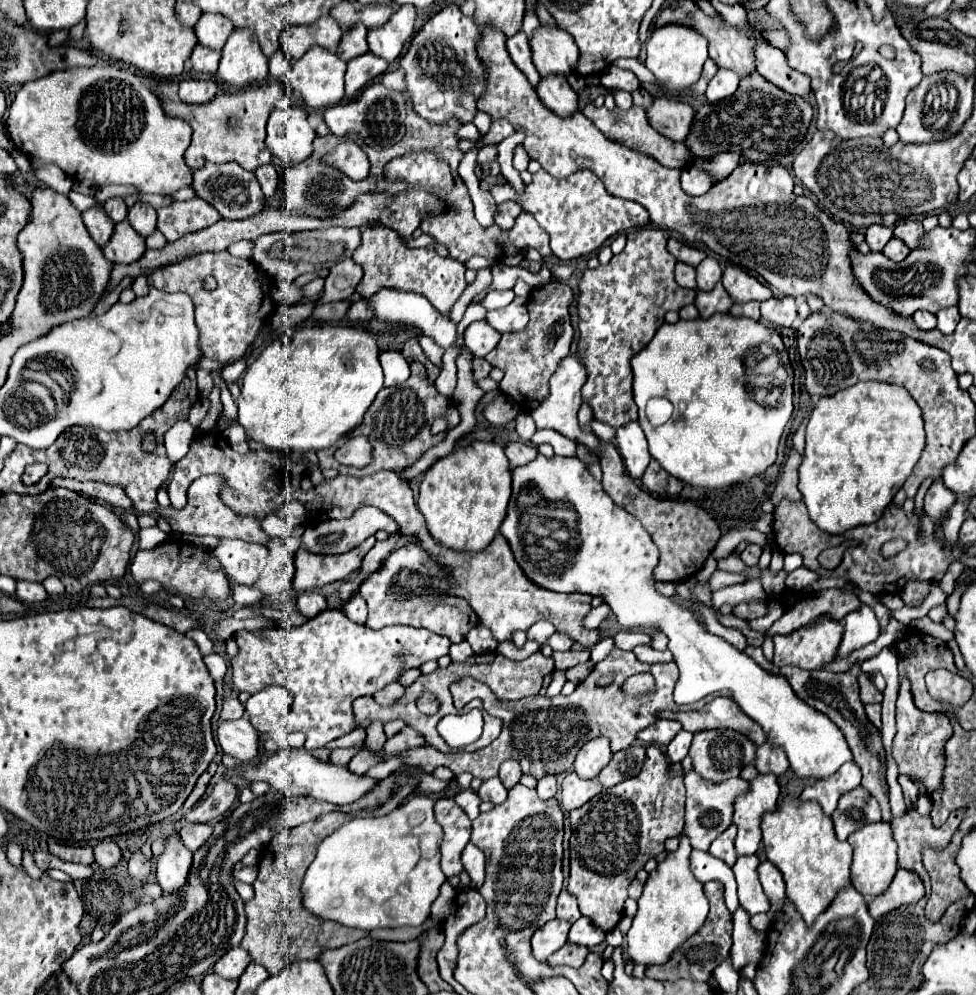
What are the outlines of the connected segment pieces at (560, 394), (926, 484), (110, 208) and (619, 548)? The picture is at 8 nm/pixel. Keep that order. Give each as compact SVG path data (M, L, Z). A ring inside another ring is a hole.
M577 351L569 353L567 357L561 359L557 371L553 373L553 377L549 381L551 395L535 411L531 411L531 417L533 417L535 425L537 425L537 429L555 429L561 435L571 437L573 441L583 443L589 449L596 451L599 449L599 439L593 433L581 431L579 421L577 421L577 411L581 407L581 387L585 385L585 381L587 381L587 371L585 371L585 365L583 365L581 357L577 357Z
M931 478L925 479L925 481L923 481L921 486L919 487L917 495L915 496L915 499L914 499L915 510L919 515L923 513L924 497L928 488L931 486L932 483L933 483L933 479Z
M111 197L111 199L107 199L105 205L103 205L103 209L105 209L105 213L107 213L115 223L125 221L125 217L127 217L127 207L125 207L125 201L123 201L121 197Z
M539 453L531 463L513 469L513 495L509 501L507 517L501 525L501 535L505 535L505 539L509 541L517 563L525 569L531 581L537 581L537 585L545 585L547 589L559 593L579 591L603 595L625 629L645 625L659 627L669 637L669 651L673 653L679 667L679 679L673 693L677 705L695 703L721 689L733 691L733 701L739 705L739 709L763 727L769 745L785 747L793 773L803 779L827 779L843 763L853 759L843 731L825 713L799 699L783 675L773 675L761 669L747 653L729 645L725 639L711 635L689 609L675 605L669 597L655 591L653 567L659 561L657 545L631 513L611 501L601 483L591 477L587 465L577 457L545 457Z

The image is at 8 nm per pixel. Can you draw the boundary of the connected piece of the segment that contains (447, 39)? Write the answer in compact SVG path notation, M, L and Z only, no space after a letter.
M449 5L433 15L415 35L409 51L401 57L401 67L405 69L413 107L421 117L433 123L447 121L449 117L457 117L461 123L471 123L477 113L477 99L483 97L487 89L487 71L477 57L479 39L479 25L463 15L457 5Z

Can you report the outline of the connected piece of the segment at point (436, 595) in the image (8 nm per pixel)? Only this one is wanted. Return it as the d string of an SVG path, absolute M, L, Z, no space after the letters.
M419 541L405 543L361 583L359 591L369 605L369 617L365 625L373 629L387 625L425 627L437 635L449 637L451 643L461 643L479 623L479 617L467 599L449 595L449 575L451 573L443 565L437 565L435 557L427 553Z

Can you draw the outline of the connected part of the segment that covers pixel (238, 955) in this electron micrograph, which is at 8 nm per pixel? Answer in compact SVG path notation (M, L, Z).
M233 947L213 965L213 971L225 979L239 979L249 961L249 955L241 947Z

